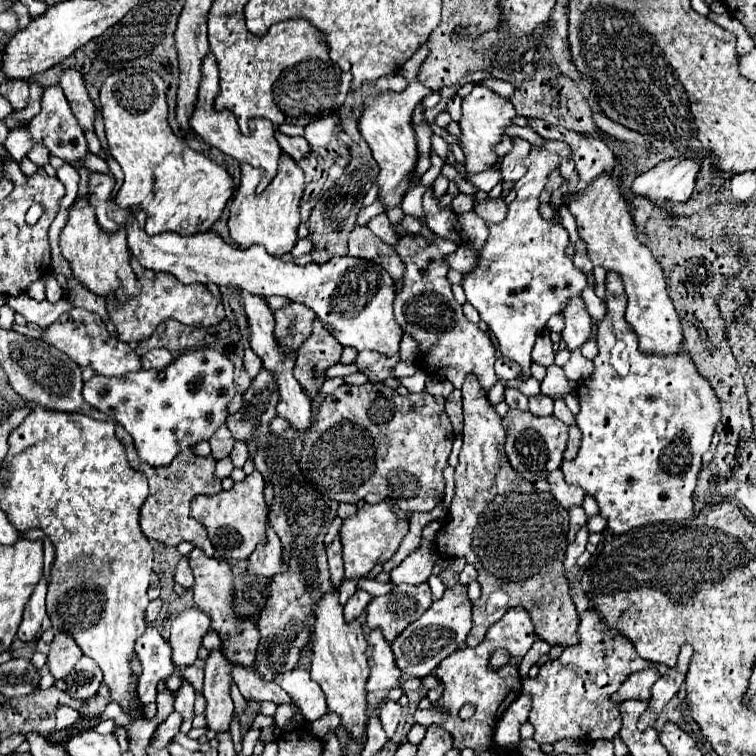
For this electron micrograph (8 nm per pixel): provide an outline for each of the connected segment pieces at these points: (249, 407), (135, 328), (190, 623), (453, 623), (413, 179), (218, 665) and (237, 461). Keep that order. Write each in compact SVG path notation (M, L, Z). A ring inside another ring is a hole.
M261 370L243 394L243 408L235 416L227 418L233 438L247 442L265 436L267 424L275 418L277 400L277 374L273 370Z
M131 256L131 268L137 274L143 292L139 298L125 302L125 306L117 306L107 302L109 308L109 316L113 320L113 324L117 326L117 334L121 342L141 342L147 340L157 326L167 320L173 318L181 324L187 326L195 326L195 328L209 328L213 324L219 324L225 318L225 310L219 298L215 298L205 284L181 284L173 274L163 274L163 272L153 272L153 270L145 270L139 266L139 262Z
M197 608L181 612L173 626L169 644L173 648L173 662L181 668L191 666L197 660L203 634L209 630L209 616Z
M455 584L445 590L439 602L433 602L431 608L415 622L411 622L395 642L391 642L391 650L395 654L395 664L407 676L429 676L431 670L449 654L459 650L465 644L465 636L471 630L471 602L467 598L467 588Z
M427 43L421 44L419 50L401 67L403 76L408 80L408 86L401 92L389 92L377 98L369 98L367 106L359 118L359 132L363 134L363 138L367 140L375 162L379 164L379 174L375 184L379 186L379 194L377 200L383 202L385 212L399 208L403 196L407 194L407 190L415 188L421 178L415 176L415 166L419 160L419 150L417 150L417 142L415 142L415 132L411 130L411 114L415 110L415 106L421 102L423 96L427 96L432 92L431 89L423 86L421 82L416 80L419 68L427 57L429 48Z
M223 648L209 652L205 660L205 686L203 686L203 696L207 700L205 708L207 728L213 728L215 732L227 730L233 718L233 700L229 696L229 686L233 684L231 670L235 664L221 650Z
M237 442L237 444L233 446L233 450L231 450L231 460L233 460L233 464L235 464L237 468L243 468L243 464L245 464L247 458L249 458L249 454L247 454L247 444L245 444L245 442Z

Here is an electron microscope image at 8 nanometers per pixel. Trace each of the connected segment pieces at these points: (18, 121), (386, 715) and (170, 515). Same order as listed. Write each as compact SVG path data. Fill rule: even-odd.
M31 84L31 96L29 96L29 104L23 108L23 110L19 110L19 112L13 112L11 116L7 116L7 118L3 118L3 124L11 130L11 128L17 128L17 126L21 126L21 124L27 124L35 114L39 114L39 110L41 110L41 94L43 94L43 88L41 86L37 86L37 84Z
M387 702L381 710L381 724L387 732L387 738L391 738L397 730L397 724L399 724L399 716L401 716L401 706L399 702Z
M191 448L181 450L167 468L149 468L145 474L149 478L149 496L141 508L139 524L149 540L163 542L165 546L177 546L179 542L191 542L205 554L213 554L215 548L207 536L207 530L189 516L191 498L197 494L217 494L221 492L221 480L215 476L213 456L195 456ZM189 484L189 490L187 490ZM181 502L181 504L173 504Z

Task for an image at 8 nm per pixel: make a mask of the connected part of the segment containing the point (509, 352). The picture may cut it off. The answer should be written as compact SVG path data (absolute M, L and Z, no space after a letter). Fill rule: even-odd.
M547 140L543 148L535 148L535 146L531 148L531 152L525 160L527 174L519 182L515 182L517 196L509 204L507 218L489 228L489 238L487 238L485 246L479 250L477 264L469 272L465 272L463 280L461 280L467 302L477 308L481 320L487 322L489 330L497 336L501 354L511 358L513 362L517 362L523 368L523 380L529 378L531 350L535 346L537 336L545 330L547 320L565 306L569 296L581 294L583 288L587 286L587 276L583 272L579 272L573 266L573 262L565 256L565 246L569 240L567 230L559 224L551 224L551 222L543 220L539 210L537 210L539 208L539 194L543 190L543 184L547 184L549 172L553 168L557 168L561 164L561 160L565 160L565 158L571 158L571 150L563 142Z

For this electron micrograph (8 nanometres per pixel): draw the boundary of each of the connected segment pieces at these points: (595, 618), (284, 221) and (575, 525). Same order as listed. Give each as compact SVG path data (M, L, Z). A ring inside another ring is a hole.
M585 610L579 614L579 642L567 646L557 660L547 660L539 666L535 678L523 680L523 692L533 696L533 708L529 722L535 728L535 742L553 744L557 740L575 740L589 744L595 740L613 740L621 728L619 704L611 702L611 694L619 690L621 682L633 672L655 666L645 658L639 658L637 650L619 634L611 630L597 610Z
M287 154L279 160L279 170L273 182L267 186L263 194L255 194L255 182L249 182L245 168L241 168L241 184L237 196L231 204L229 216L229 234L239 248L249 248L253 244L263 244L267 252L281 258L291 254L297 242L297 226L299 226L299 202L305 186L303 170L295 164L295 160Z
M575 506L575 508L569 508L569 518L571 518L571 524L569 524L569 542L575 540L575 534L581 530L581 526L587 524L587 516L583 512L581 506Z

